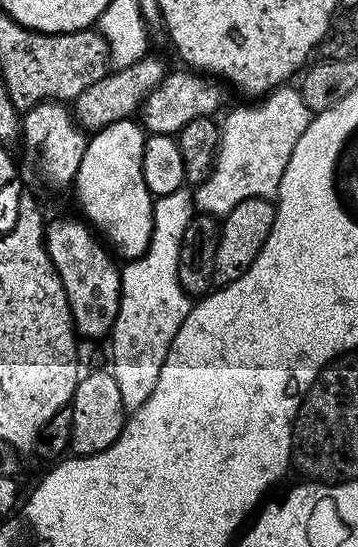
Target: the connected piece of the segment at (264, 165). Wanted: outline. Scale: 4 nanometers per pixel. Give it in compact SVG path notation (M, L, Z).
M283 85L281 87L276 87L261 101L255 102L258 103L255 107L238 107L235 111L227 113L226 120L221 120L220 134L218 136L218 155L214 158L214 168L205 181L197 184L196 190L194 191L194 202L199 212L215 217L225 217L232 209L236 209L236 205L240 205L240 201L244 201L245 199L265 199L267 197L277 196L278 186L284 177L284 169L288 169L288 157L292 157L292 149L296 149L296 141L300 141L300 136L304 134L304 129L308 129L308 125L312 118L310 106L304 101L301 90L299 90L297 86L290 86L291 85Z

